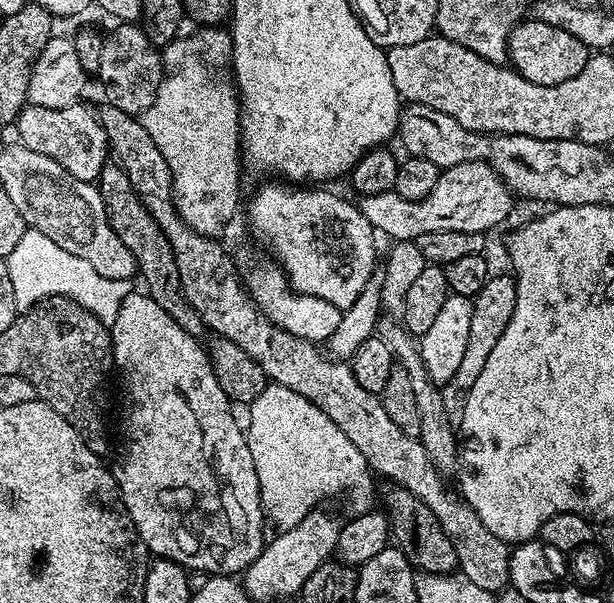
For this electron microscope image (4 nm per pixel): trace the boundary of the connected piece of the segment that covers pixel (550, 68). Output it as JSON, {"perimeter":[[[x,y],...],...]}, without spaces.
{"perimeter":[[[531,17],[516,23],[511,31],[507,42],[507,58],[510,66],[533,81],[533,85],[561,85],[561,81],[569,81],[585,69],[589,48],[577,41],[573,33],[565,33],[565,29],[557,29],[557,25],[549,25]]]}

